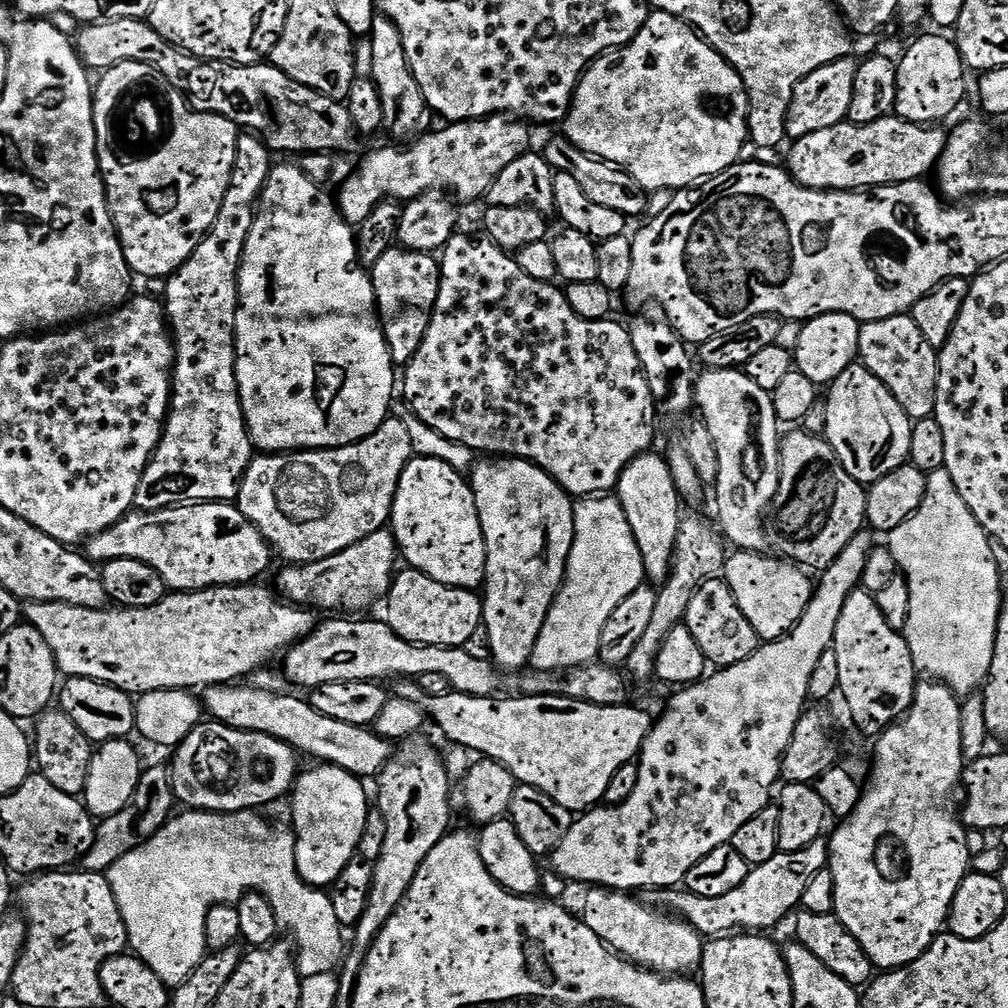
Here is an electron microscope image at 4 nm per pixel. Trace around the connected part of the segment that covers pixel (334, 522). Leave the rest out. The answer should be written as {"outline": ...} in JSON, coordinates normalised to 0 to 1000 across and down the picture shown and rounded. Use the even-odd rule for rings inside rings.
{"outline":[[[386,415],[379,419],[379,423],[375,423],[375,427],[371,427],[371,431],[338,444],[312,444],[300,448],[272,448],[251,451],[246,460],[246,465],[242,467],[242,472],[238,475],[238,489],[234,491],[233,499],[236,501],[238,508],[244,510],[244,514],[248,514],[248,518],[252,518],[252,522],[256,522],[258,529],[265,534],[266,539],[276,549],[277,555],[279,552],[282,558],[287,561],[311,560],[319,554],[327,554],[331,550],[351,542],[351,538],[359,538],[359,534],[371,530],[376,524],[382,523],[388,517],[391,490],[395,486],[395,478],[399,474],[399,466],[403,466],[403,462],[408,458],[410,451],[407,442],[407,430],[403,428],[400,416]]]}

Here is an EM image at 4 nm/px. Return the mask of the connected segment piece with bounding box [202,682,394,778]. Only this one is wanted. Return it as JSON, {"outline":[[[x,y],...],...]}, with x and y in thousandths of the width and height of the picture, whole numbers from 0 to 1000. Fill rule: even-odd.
{"outline":[[[237,678],[211,679],[210,682],[201,684],[200,702],[206,706],[211,715],[216,718],[226,718],[229,722],[244,724],[245,726],[259,726],[271,730],[290,739],[295,747],[311,750],[311,755],[330,758],[347,768],[358,772],[376,771],[377,765],[385,758],[391,749],[391,742],[384,734],[380,734],[365,720],[351,720],[347,716],[335,716],[333,712],[323,712],[305,693],[297,694],[294,690],[285,690],[282,687],[265,687],[262,683],[238,683]]]}

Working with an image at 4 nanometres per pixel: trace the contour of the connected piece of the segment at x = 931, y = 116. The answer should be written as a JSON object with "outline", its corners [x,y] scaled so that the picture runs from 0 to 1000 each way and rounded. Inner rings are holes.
{"outline":[[[929,34],[933,36],[913,36],[909,41],[906,42],[905,45],[902,46],[901,49],[897,52],[897,57],[892,57],[889,72],[891,73],[891,93],[889,94],[889,109],[888,114],[892,115],[893,118],[898,119],[899,121],[903,121],[904,123],[915,123],[918,125],[929,125],[934,121],[933,119],[937,119],[939,115],[944,115],[948,111],[948,106],[951,105],[952,102],[956,99],[956,71],[958,72],[958,64],[956,59],[952,56],[952,49],[948,47],[947,43],[943,39],[940,40],[939,35],[937,34]]]}

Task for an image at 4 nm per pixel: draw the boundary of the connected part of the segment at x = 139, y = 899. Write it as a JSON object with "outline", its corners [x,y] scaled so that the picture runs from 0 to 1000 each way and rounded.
{"outline":[[[193,804],[180,807],[141,839],[117,851],[117,855],[113,855],[105,866],[121,907],[121,915],[125,915],[127,940],[138,952],[145,954],[153,966],[157,966],[163,977],[180,976],[202,951],[204,907],[207,903],[214,897],[233,899],[248,885],[258,885],[269,895],[279,922],[290,928],[288,933],[299,969],[333,964],[338,959],[343,947],[343,929],[340,929],[339,918],[331,907],[329,890],[324,884],[309,881],[296,867],[294,831],[285,820],[273,821],[268,814],[261,813],[254,804],[229,808]]]}

